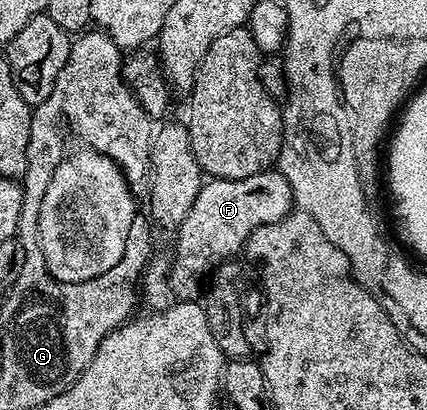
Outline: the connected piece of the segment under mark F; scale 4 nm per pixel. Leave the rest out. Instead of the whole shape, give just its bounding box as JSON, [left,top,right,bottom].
[169,169,295,301]

